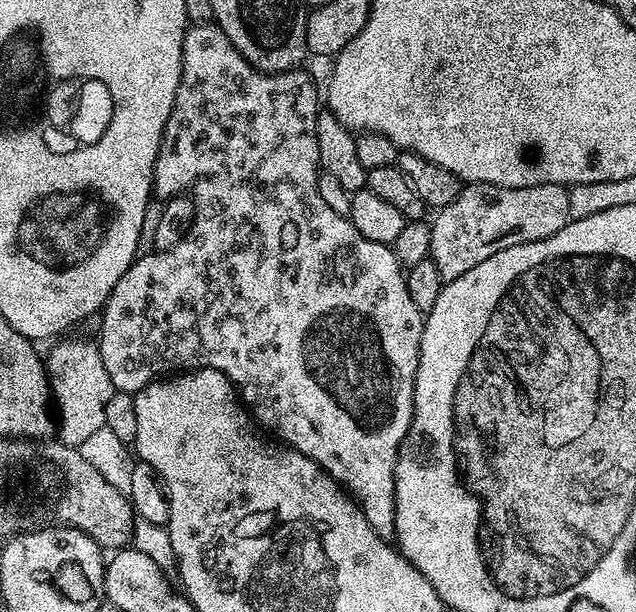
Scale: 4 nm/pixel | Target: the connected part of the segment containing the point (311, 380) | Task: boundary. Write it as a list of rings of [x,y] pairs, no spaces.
[[[190,24],[188,28],[186,28],[185,38],[183,39],[181,78],[179,79],[179,87],[175,91],[175,103],[171,107],[171,115],[167,119],[165,130],[161,136],[159,155],[155,159],[155,167],[153,168],[153,191],[154,194],[161,199],[188,194],[191,191],[194,203],[193,226],[190,227],[190,231],[185,235],[185,238],[175,247],[171,247],[162,253],[150,251],[138,256],[131,268],[123,275],[123,279],[119,279],[119,283],[115,283],[115,287],[109,292],[108,301],[106,301],[103,306],[103,312],[100,314],[100,317],[102,317],[99,346],[103,364],[107,369],[107,374],[110,376],[111,383],[117,391],[122,393],[132,393],[135,395],[140,389],[147,387],[153,381],[164,378],[166,375],[176,374],[178,371],[218,369],[219,372],[226,373],[229,380],[237,386],[238,394],[245,408],[249,410],[254,422],[261,427],[266,425],[266,427],[270,429],[268,432],[272,434],[274,438],[280,439],[288,448],[297,449],[303,455],[311,458],[315,463],[319,463],[319,467],[323,467],[331,474],[338,485],[340,485],[354,501],[360,504],[367,523],[371,523],[374,531],[380,533],[382,537],[389,539],[392,538],[395,533],[393,528],[393,524],[395,523],[395,475],[393,472],[395,471],[395,463],[397,462],[397,453],[401,449],[401,445],[405,442],[405,437],[409,434],[411,419],[413,418],[415,371],[419,367],[419,351],[421,350],[425,318],[419,311],[419,307],[415,307],[415,302],[412,301],[411,294],[407,291],[407,283],[405,282],[406,270],[403,268],[401,260],[393,254],[392,248],[383,243],[371,243],[371,239],[363,239],[363,235],[359,235],[359,231],[355,231],[355,227],[349,222],[348,217],[331,211],[331,207],[327,207],[327,203],[319,195],[319,191],[317,190],[319,187],[319,175],[323,170],[321,160],[319,159],[319,143],[317,142],[317,115],[319,112],[319,106],[317,106],[317,85],[313,82],[312,75],[304,73],[303,70],[304,68],[298,67],[288,69],[282,73],[261,73],[255,67],[251,67],[251,63],[247,63],[247,59],[243,59],[243,55],[239,55],[239,51],[235,51],[231,39],[227,39],[227,35],[223,35],[223,31],[217,24]]]

